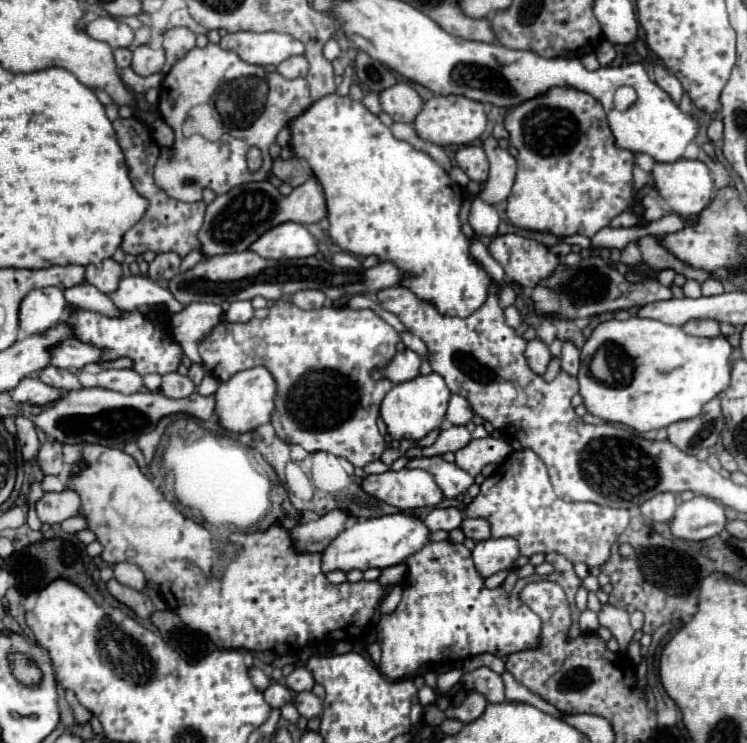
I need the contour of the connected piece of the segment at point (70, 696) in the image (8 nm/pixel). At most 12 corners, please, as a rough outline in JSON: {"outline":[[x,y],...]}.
{"outline":[[73,691],[65,697],[79,725],[91,719],[91,713],[77,701]]}

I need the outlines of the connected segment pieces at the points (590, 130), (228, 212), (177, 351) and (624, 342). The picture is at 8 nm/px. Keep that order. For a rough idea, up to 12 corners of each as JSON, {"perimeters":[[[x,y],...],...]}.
{"perimeters":[[[573,87],[509,109],[513,225],[591,239],[635,157]],[[315,177],[287,197],[271,181],[217,195],[203,257],[245,251],[269,229],[327,215]],[[75,309],[69,317],[101,361],[131,357],[135,371],[171,373],[181,345],[163,325],[133,311],[109,319]],[[609,319],[581,349],[587,411],[635,431],[697,417],[731,345]]]}

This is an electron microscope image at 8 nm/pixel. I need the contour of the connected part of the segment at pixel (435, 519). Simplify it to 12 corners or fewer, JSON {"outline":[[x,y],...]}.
{"outline":[[459,507],[431,509],[423,519],[431,531],[453,531],[463,521]]}

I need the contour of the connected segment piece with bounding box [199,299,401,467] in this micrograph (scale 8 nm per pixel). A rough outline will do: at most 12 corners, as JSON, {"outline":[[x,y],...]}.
{"outline":[[369,309],[221,321],[201,341],[219,381],[277,381],[277,435],[355,467],[387,445],[391,389],[371,379],[399,333]]}

